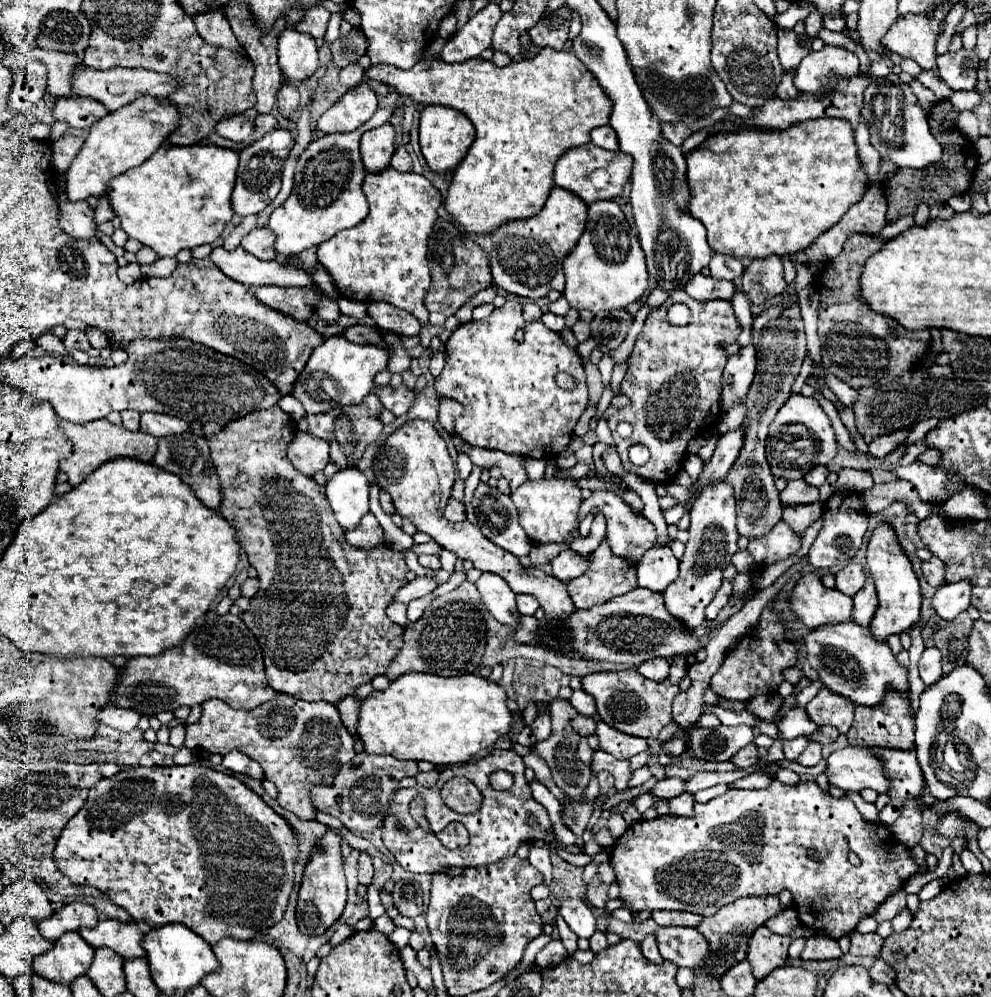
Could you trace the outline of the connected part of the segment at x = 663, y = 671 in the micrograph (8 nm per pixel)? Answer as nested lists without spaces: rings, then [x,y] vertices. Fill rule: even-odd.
[[[655,658],[655,660],[651,660],[651,662],[643,662],[637,670],[639,670],[639,674],[643,674],[643,676],[649,678],[649,680],[663,682],[663,680],[669,676],[669,660],[665,660],[665,658]]]

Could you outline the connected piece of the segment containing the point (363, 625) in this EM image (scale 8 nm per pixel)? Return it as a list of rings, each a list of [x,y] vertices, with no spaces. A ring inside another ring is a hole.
[[[277,406],[269,408],[269,410],[259,410],[259,412],[251,412],[235,422],[229,422],[221,432],[213,434],[207,438],[209,448],[211,448],[211,458],[215,464],[215,470],[219,474],[219,482],[223,486],[223,506],[221,506],[221,516],[231,522],[231,526],[235,526],[237,530],[237,538],[249,558],[249,564],[257,570],[257,580],[259,580],[259,590],[257,594],[249,600],[249,610],[241,614],[243,622],[249,626],[249,630],[255,634],[261,650],[263,650],[263,658],[265,658],[265,672],[267,672],[267,682],[275,692],[283,692],[289,694],[293,698],[299,700],[307,700],[307,702],[317,702],[317,700],[325,700],[331,704],[341,702],[351,690],[355,690],[355,686],[361,686],[363,682],[371,682],[375,676],[385,674],[387,666],[393,662],[397,650],[403,646],[403,628],[395,622],[391,622],[385,614],[387,606],[393,602],[395,594],[399,588],[403,588],[407,584],[407,564],[405,564],[405,552],[393,550],[387,544],[379,544],[375,548],[363,550],[363,548],[355,548],[351,544],[347,544],[345,540],[345,532],[339,526],[339,522],[335,520],[335,516],[331,514],[331,506],[327,506],[327,498],[325,498],[325,490],[323,486],[319,486],[311,476],[301,474],[287,458],[287,448],[293,440],[295,434],[295,424],[291,420],[289,414],[281,412]]]

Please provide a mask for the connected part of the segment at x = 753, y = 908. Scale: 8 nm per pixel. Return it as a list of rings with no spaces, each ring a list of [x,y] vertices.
[[[743,898],[739,902],[733,902],[731,906],[723,906],[719,914],[713,914],[711,918],[703,918],[701,926],[697,930],[703,934],[707,946],[709,946],[709,960],[705,962],[703,974],[721,978],[729,968],[733,968],[737,962],[747,958],[747,946],[753,932],[763,926],[771,916],[779,914],[779,898]]]

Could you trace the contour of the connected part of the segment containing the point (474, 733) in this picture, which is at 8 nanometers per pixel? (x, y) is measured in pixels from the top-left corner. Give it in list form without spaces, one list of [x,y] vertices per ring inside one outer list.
[[[407,672],[391,682],[385,690],[373,690],[359,706],[359,722],[357,722],[357,738],[363,744],[367,754],[383,754],[393,756],[397,760],[425,760],[435,766],[441,764],[463,764],[473,754],[487,752],[495,746],[495,740],[511,730],[511,710],[505,704],[505,690],[475,674],[463,676],[435,676],[435,674],[419,674]]]

